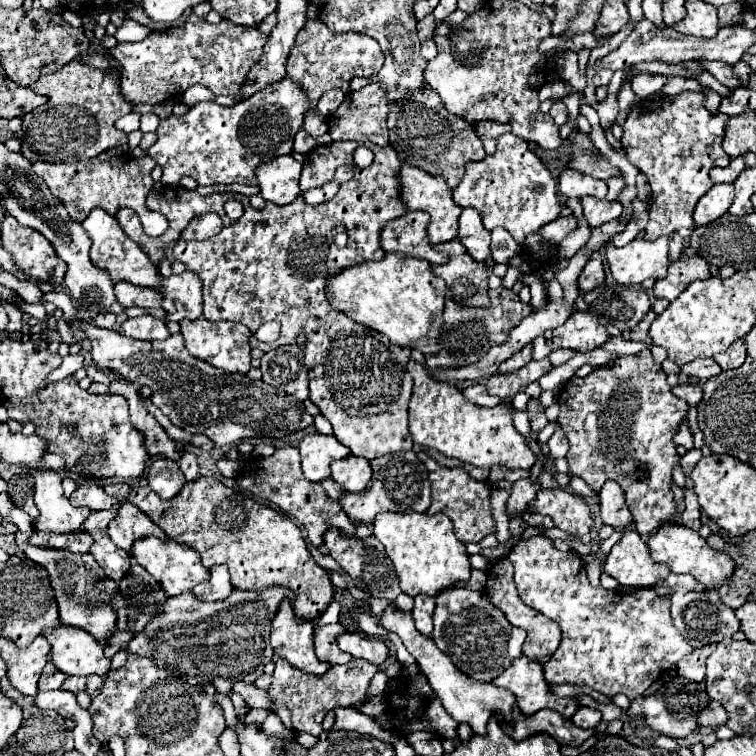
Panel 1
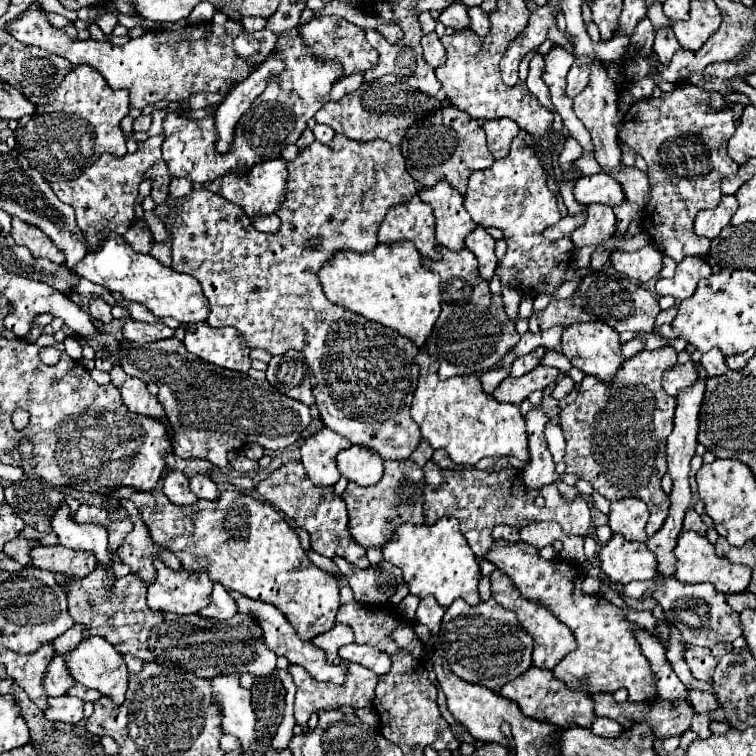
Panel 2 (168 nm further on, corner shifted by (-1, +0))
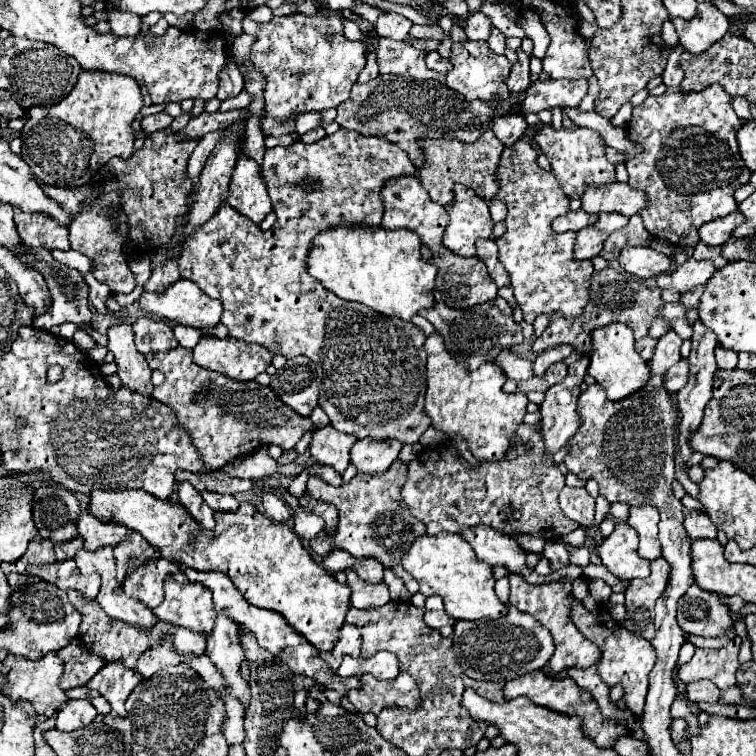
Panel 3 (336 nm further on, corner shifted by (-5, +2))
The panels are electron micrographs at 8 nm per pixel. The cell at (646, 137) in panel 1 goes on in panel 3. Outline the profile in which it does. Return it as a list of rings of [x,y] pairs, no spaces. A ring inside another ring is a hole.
[[[712,84],[710,88],[706,88],[706,90],[702,90],[702,92],[690,92],[690,94],[682,94],[680,88],[668,88],[662,96],[648,96],[640,106],[634,108],[632,120],[630,120],[630,124],[628,124],[628,138],[634,140],[634,142],[638,142],[638,144],[642,144],[644,152],[626,162],[626,168],[628,168],[628,174],[630,174],[628,184],[630,184],[632,188],[636,188],[636,190],[646,192],[648,198],[650,198],[650,206],[646,206],[646,208],[640,212],[640,216],[642,216],[642,220],[644,220],[646,230],[648,230],[654,238],[666,240],[666,242],[670,242],[670,244],[674,244],[674,246],[680,246],[680,248],[684,248],[684,246],[696,246],[696,244],[700,242],[700,238],[698,238],[698,228],[700,228],[702,224],[712,222],[712,220],[722,218],[722,216],[728,216],[728,214],[732,214],[732,212],[738,208],[738,204],[736,204],[736,200],[734,200],[734,190],[736,190],[738,186],[744,186],[744,184],[750,180],[750,170],[742,164],[742,156],[740,156],[740,150],[738,150],[738,142],[736,142],[736,132],[738,132],[740,126],[742,126],[742,122],[740,122],[740,118],[736,116],[736,112],[732,110],[732,96],[730,96],[720,84]]]

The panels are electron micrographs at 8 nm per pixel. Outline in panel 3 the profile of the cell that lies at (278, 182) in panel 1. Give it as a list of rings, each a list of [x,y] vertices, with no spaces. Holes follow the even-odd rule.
[[[242,154],[238,156],[238,164],[232,172],[228,204],[254,224],[260,224],[272,212],[272,204],[266,186],[258,176],[256,162]]]

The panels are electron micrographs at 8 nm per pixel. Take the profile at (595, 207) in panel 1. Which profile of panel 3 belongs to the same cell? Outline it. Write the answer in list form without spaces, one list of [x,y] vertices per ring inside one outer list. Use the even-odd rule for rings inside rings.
[[[618,212],[598,216],[596,224],[586,226],[586,228],[582,228],[582,232],[578,232],[578,240],[576,240],[576,248],[574,248],[574,260],[592,260],[594,256],[598,256],[604,240],[614,230],[620,230],[626,224],[628,224],[628,218],[618,214]]]

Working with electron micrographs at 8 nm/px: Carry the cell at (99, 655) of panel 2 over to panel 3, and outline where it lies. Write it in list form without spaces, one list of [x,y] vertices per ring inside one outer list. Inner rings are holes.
[[[114,662],[114,664],[106,664],[86,686],[98,690],[112,706],[112,710],[118,716],[126,716],[126,700],[130,696],[130,692],[142,682],[144,678],[138,676],[138,672],[124,668],[122,664]]]

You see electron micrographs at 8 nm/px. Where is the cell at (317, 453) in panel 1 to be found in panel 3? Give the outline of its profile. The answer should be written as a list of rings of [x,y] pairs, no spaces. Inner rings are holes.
[[[332,426],[318,428],[310,442],[310,454],[316,462],[328,464],[342,474],[350,466],[350,448],[354,442],[352,434],[342,434]]]

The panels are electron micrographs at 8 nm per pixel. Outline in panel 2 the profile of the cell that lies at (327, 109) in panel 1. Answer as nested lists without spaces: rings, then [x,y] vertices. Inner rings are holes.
[[[352,74],[352,76],[340,78],[340,80],[332,86],[330,100],[340,100],[340,98],[344,98],[346,94],[352,94],[360,84],[362,84],[362,74]]]

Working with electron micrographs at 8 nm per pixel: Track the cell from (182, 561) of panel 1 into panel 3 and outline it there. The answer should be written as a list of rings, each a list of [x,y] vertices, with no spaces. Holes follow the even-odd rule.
[[[170,578],[164,584],[164,592],[164,602],[152,610],[158,620],[188,628],[204,636],[212,632],[216,612],[206,588],[198,588],[198,584],[180,586]]]

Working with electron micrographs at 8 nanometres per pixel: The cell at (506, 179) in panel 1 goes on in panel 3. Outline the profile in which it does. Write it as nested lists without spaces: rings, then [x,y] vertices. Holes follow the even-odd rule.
[[[518,140],[516,144],[504,148],[502,152],[502,160],[500,160],[500,166],[498,166],[498,180],[500,180],[500,192],[494,200],[504,200],[508,204],[508,216],[506,216],[506,232],[504,236],[496,238],[496,246],[498,246],[498,254],[500,254],[500,262],[504,264],[504,268],[508,270],[510,274],[510,280],[512,280],[512,288],[514,288],[514,296],[518,300],[518,306],[520,310],[524,312],[524,322],[534,322],[538,314],[556,314],[560,312],[564,318],[576,318],[582,314],[584,306],[588,304],[590,300],[590,276],[594,272],[592,268],[592,262],[590,260],[582,260],[582,262],[576,262],[572,258],[572,252],[574,252],[574,242],[576,242],[576,236],[570,238],[570,236],[552,236],[554,230],[552,230],[552,220],[566,214],[570,208],[570,198],[564,194],[564,190],[560,188],[556,176],[552,172],[546,172],[542,170],[538,164],[536,164],[536,150],[524,142],[524,140]]]

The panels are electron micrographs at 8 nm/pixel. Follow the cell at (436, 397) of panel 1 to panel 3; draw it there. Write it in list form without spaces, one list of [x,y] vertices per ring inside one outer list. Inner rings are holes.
[[[438,332],[430,334],[426,338],[424,350],[428,354],[428,390],[426,390],[426,404],[424,410],[426,414],[432,418],[432,426],[438,428],[444,434],[460,434],[468,440],[470,450],[474,454],[476,460],[498,460],[506,454],[506,450],[510,448],[510,436],[514,434],[514,430],[518,428],[518,424],[522,424],[522,418],[526,414],[526,394],[506,394],[502,392],[502,386],[506,382],[506,374],[504,370],[496,364],[496,362],[484,362],[478,370],[468,370],[466,364],[462,360],[456,360],[446,348],[444,348],[444,340]]]

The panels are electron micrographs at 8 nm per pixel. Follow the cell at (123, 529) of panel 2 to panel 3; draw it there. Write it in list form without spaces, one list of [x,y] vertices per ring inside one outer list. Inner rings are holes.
[[[132,532],[118,548],[114,548],[116,564],[118,564],[118,582],[124,582],[128,576],[128,562],[138,560],[138,562],[148,562],[148,560],[158,560],[160,552],[150,546],[138,532]]]

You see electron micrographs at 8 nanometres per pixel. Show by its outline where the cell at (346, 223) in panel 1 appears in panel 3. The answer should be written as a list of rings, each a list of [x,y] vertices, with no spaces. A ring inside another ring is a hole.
[[[340,128],[336,134],[326,136],[314,144],[304,144],[302,140],[296,140],[288,148],[276,146],[266,150],[262,172],[273,211],[278,216],[270,232],[262,232],[258,226],[254,226],[254,222],[238,216],[238,212],[234,212],[224,202],[216,216],[202,224],[202,228],[198,228],[198,232],[186,242],[178,260],[182,278],[192,280],[204,290],[204,294],[222,302],[222,324],[228,328],[230,336],[250,344],[260,344],[272,354],[282,354],[286,358],[308,356],[316,364],[318,372],[318,404],[328,414],[330,424],[336,430],[344,434],[354,434],[360,440],[396,438],[402,444],[416,444],[430,426],[430,416],[424,412],[424,332],[412,322],[382,316],[376,310],[370,310],[368,306],[358,302],[340,300],[324,286],[318,286],[318,280],[314,280],[306,272],[304,262],[312,238],[332,226],[380,226],[384,210],[380,186],[394,176],[416,174],[414,164],[410,164],[406,152],[402,152],[388,140],[382,140],[378,136],[362,136]],[[304,178],[316,178],[318,190],[302,192],[298,184]]]

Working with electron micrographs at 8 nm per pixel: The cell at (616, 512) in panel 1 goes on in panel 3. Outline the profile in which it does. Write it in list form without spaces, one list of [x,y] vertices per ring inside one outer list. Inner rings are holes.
[[[632,506],[630,516],[626,520],[632,528],[636,528],[640,536],[640,556],[646,560],[656,560],[662,556],[662,548],[658,542],[658,510],[654,506]]]

